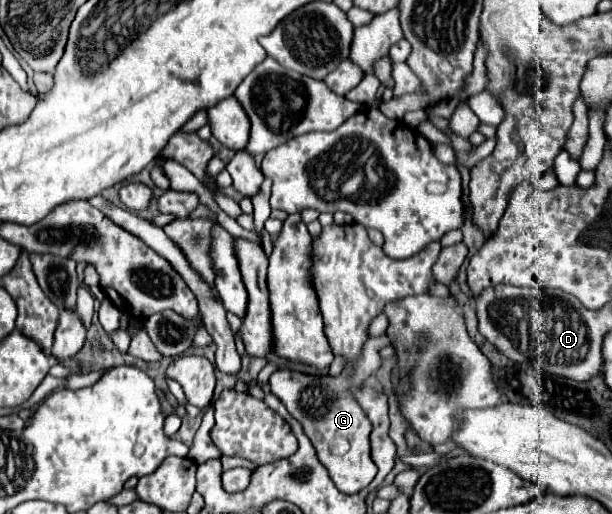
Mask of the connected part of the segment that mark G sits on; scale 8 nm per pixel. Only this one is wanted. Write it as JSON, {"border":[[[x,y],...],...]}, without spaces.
{"border":[[[385,334],[379,338],[369,338],[361,348],[361,356],[339,376],[313,376],[299,370],[283,368],[273,372],[269,378],[271,392],[287,406],[289,414],[299,420],[303,432],[317,452],[317,458],[327,468],[335,486],[345,494],[357,494],[359,490],[369,486],[369,482],[373,482],[377,474],[377,466],[369,456],[369,434],[373,430],[373,424],[355,400],[353,388],[361,386],[365,378],[379,368],[381,346],[389,346],[389,338]]]}

